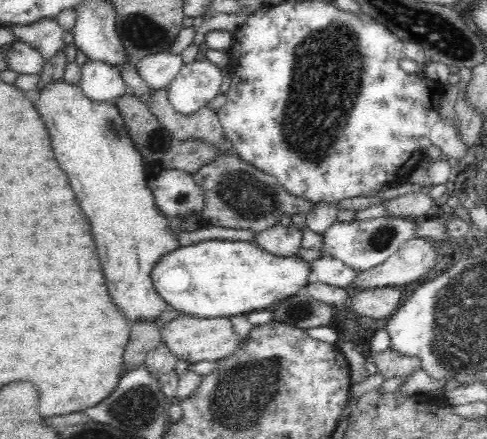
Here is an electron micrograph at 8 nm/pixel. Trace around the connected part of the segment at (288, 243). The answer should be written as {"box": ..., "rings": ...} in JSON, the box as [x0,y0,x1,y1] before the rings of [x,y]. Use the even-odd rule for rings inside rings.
{"box":[252,224,301,258],"rings":[[[275,224],[252,238],[252,243],[271,256],[289,258],[295,256],[300,247],[301,232],[292,225],[288,228]]]}

